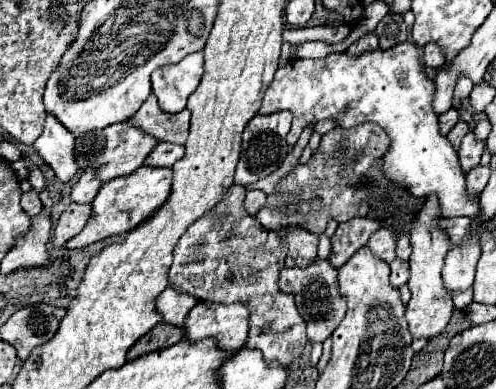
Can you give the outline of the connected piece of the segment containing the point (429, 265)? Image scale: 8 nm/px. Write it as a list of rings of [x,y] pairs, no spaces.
[[[434,196],[426,198],[426,204],[422,206],[416,226],[410,230],[410,242],[412,242],[412,256],[410,256],[410,278],[408,278],[408,288],[412,292],[412,298],[406,306],[406,320],[408,320],[408,328],[412,332],[412,338],[434,338],[436,334],[440,334],[446,324],[450,322],[454,304],[450,294],[444,290],[440,272],[444,266],[444,258],[450,250],[448,238],[444,234],[444,230],[436,224],[436,218],[442,218],[440,210],[438,210],[438,202]]]

